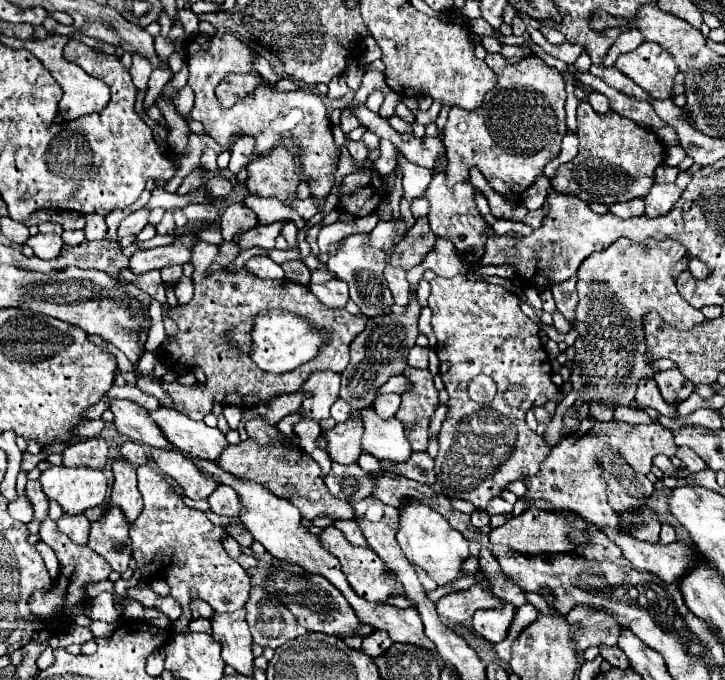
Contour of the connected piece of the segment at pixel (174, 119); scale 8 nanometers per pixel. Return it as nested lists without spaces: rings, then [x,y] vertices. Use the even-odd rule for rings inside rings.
[[[157,96],[155,98],[155,106],[161,110],[165,122],[169,124],[169,136],[167,136],[167,144],[173,152],[181,154],[187,148],[187,136],[189,136],[189,126],[187,122],[177,114],[173,102],[165,96]]]

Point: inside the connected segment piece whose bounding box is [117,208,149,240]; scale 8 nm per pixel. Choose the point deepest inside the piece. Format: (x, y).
(133, 224)

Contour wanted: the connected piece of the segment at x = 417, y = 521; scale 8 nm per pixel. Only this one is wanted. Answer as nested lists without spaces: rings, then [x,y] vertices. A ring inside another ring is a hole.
[[[407,502],[407,506],[401,508],[397,540],[407,560],[425,570],[439,586],[451,586],[453,582],[467,576],[463,570],[463,562],[471,556],[469,542],[463,538],[461,532],[453,530],[441,514],[437,514],[429,506],[421,502]]]

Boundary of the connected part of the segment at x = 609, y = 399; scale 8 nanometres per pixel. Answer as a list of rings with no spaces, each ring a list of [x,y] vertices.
[[[643,240],[643,242],[613,242],[607,250],[595,252],[589,256],[581,268],[577,270],[577,290],[579,290],[579,304],[577,304],[577,322],[573,328],[579,330],[579,338],[575,342],[577,358],[571,364],[571,382],[573,390],[579,392],[581,400],[589,402],[591,414],[597,422],[609,422],[613,418],[613,410],[617,406],[627,406],[635,398],[637,380],[651,378],[655,370],[649,366],[645,358],[645,342],[643,342],[643,316],[649,310],[657,310],[665,322],[679,330],[689,330],[699,326],[705,316],[701,310],[695,310],[687,300],[683,300],[675,288],[671,278],[671,268],[677,260],[685,256],[685,248],[675,240]]]

